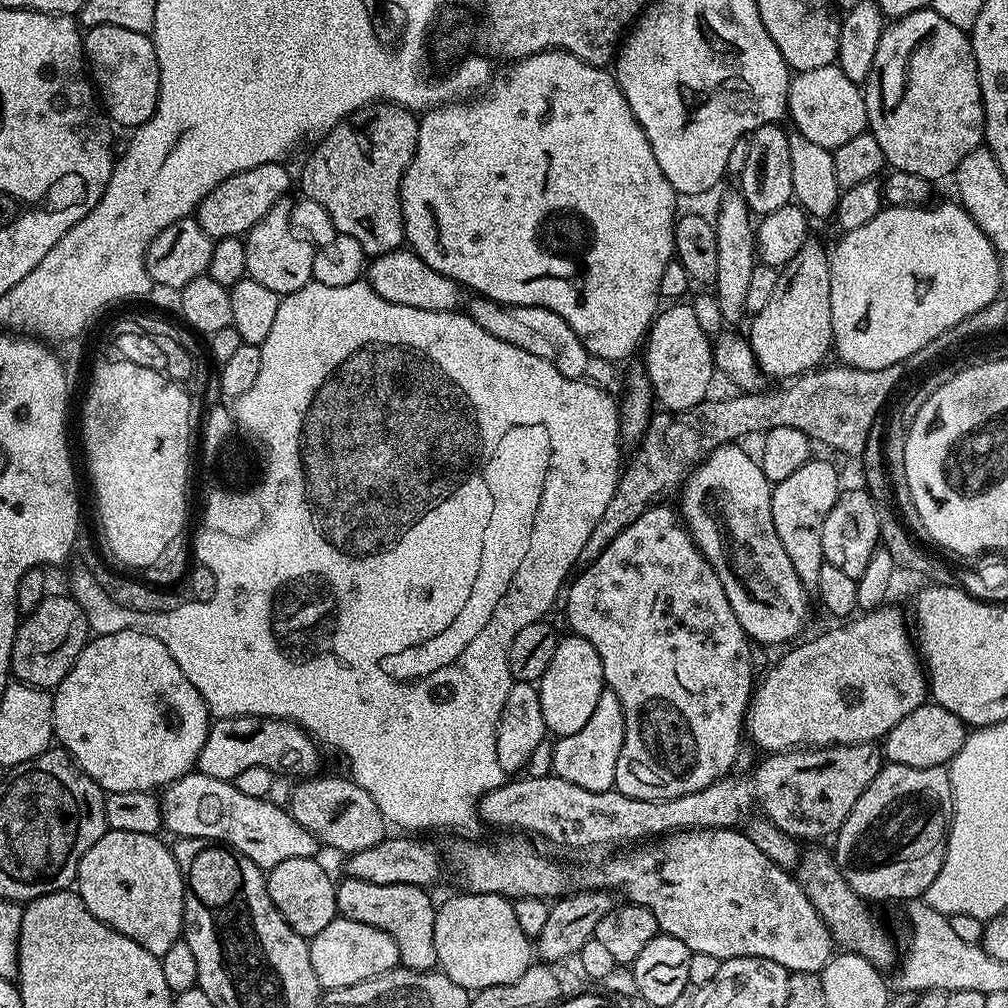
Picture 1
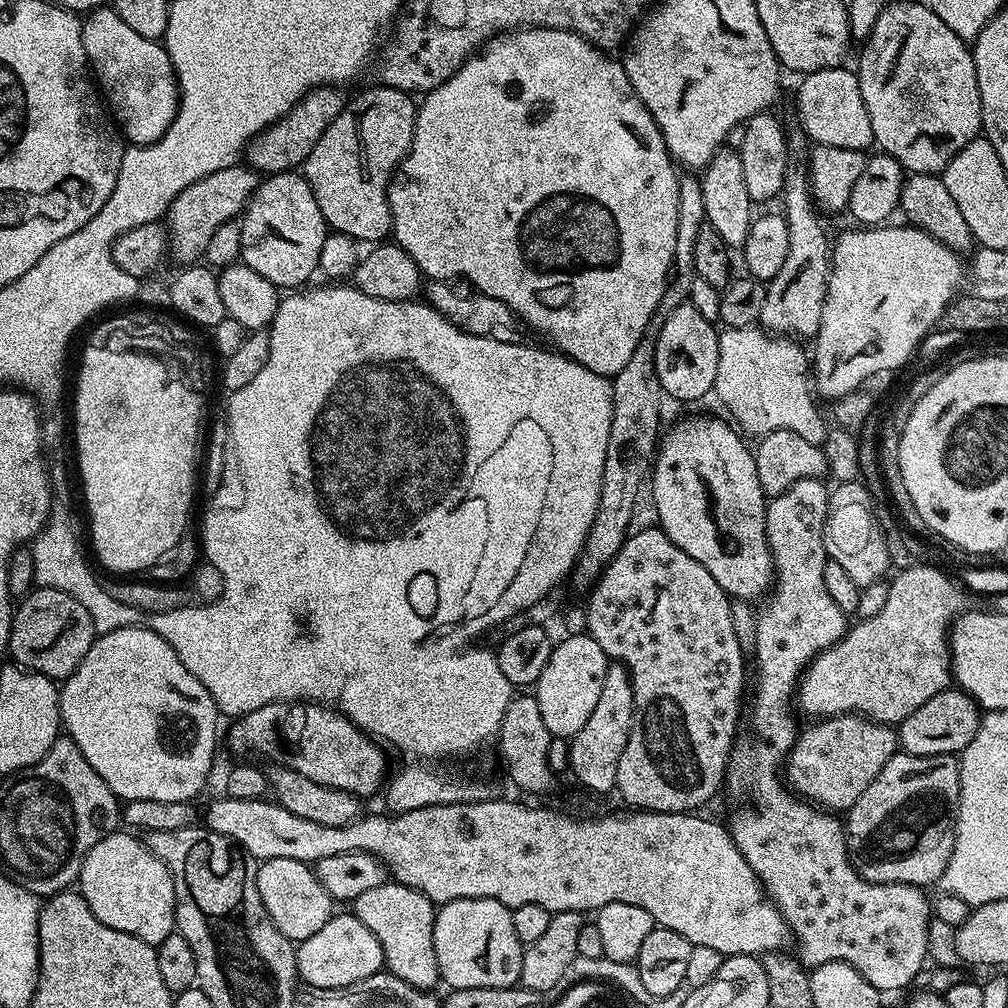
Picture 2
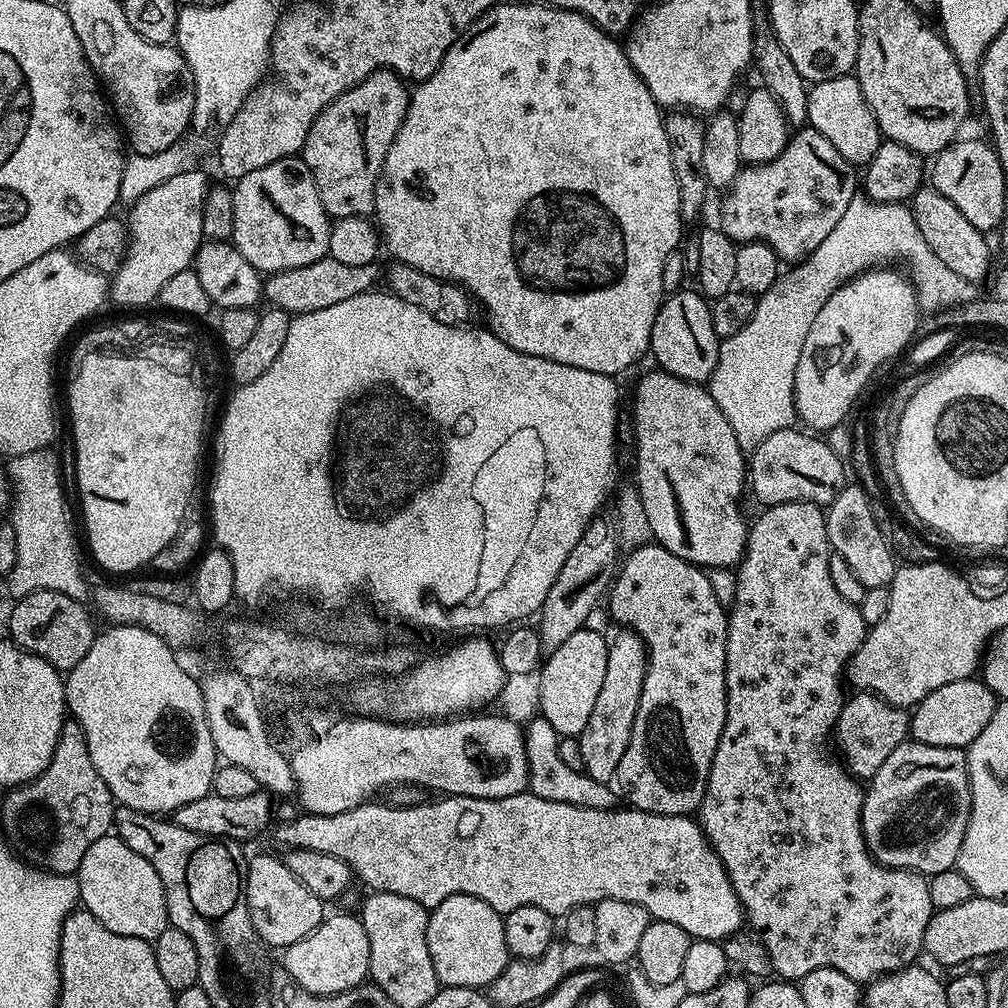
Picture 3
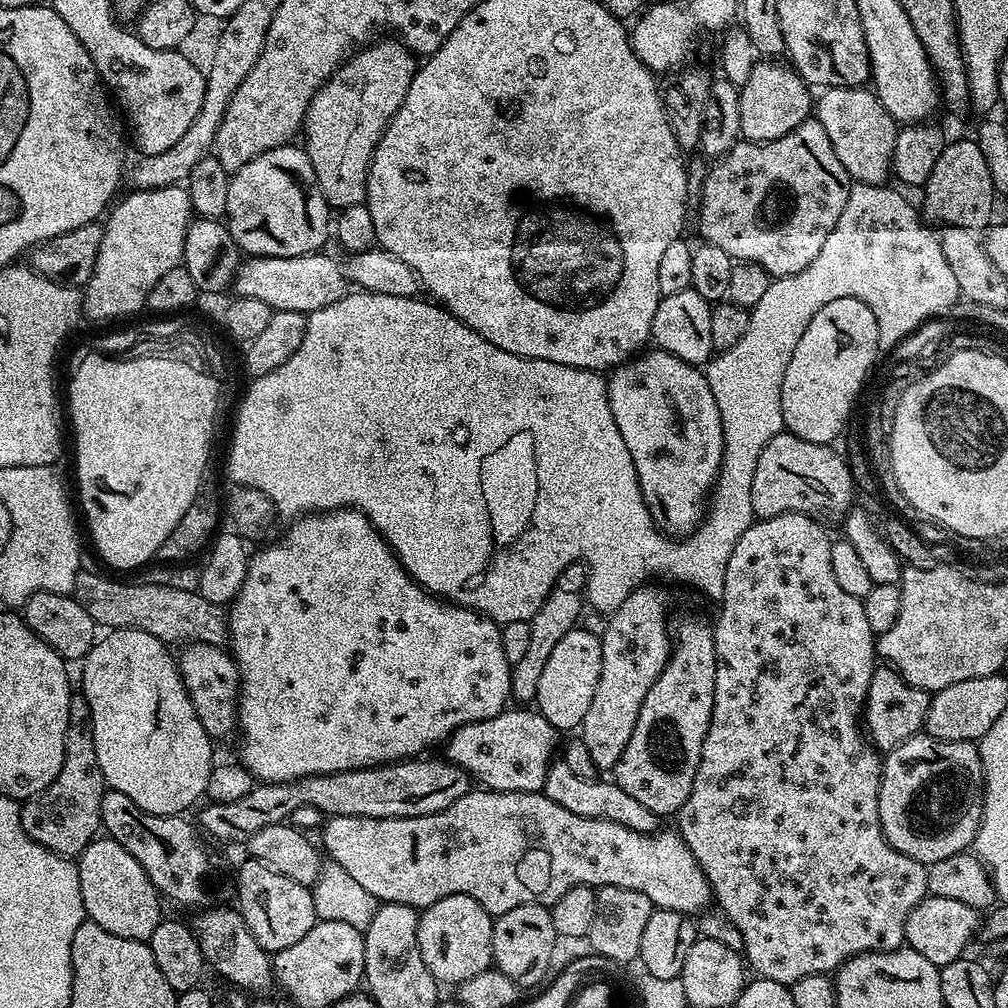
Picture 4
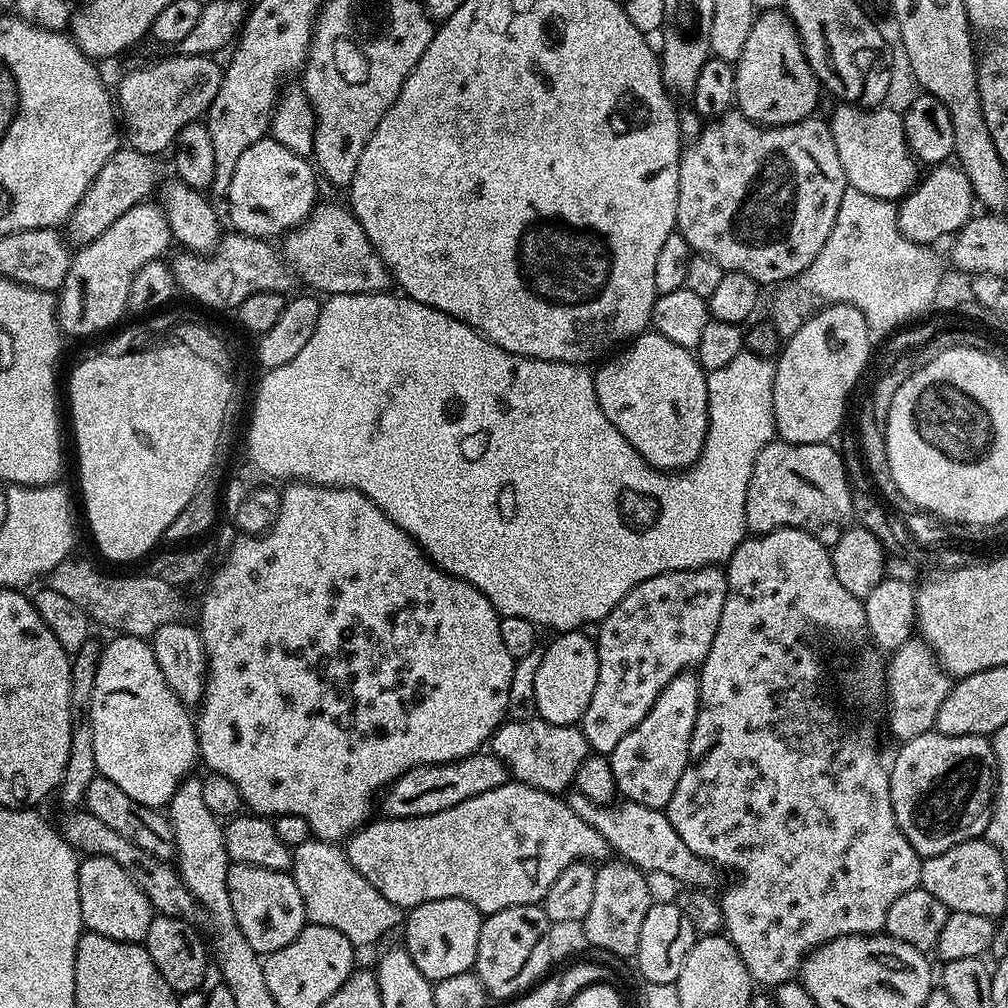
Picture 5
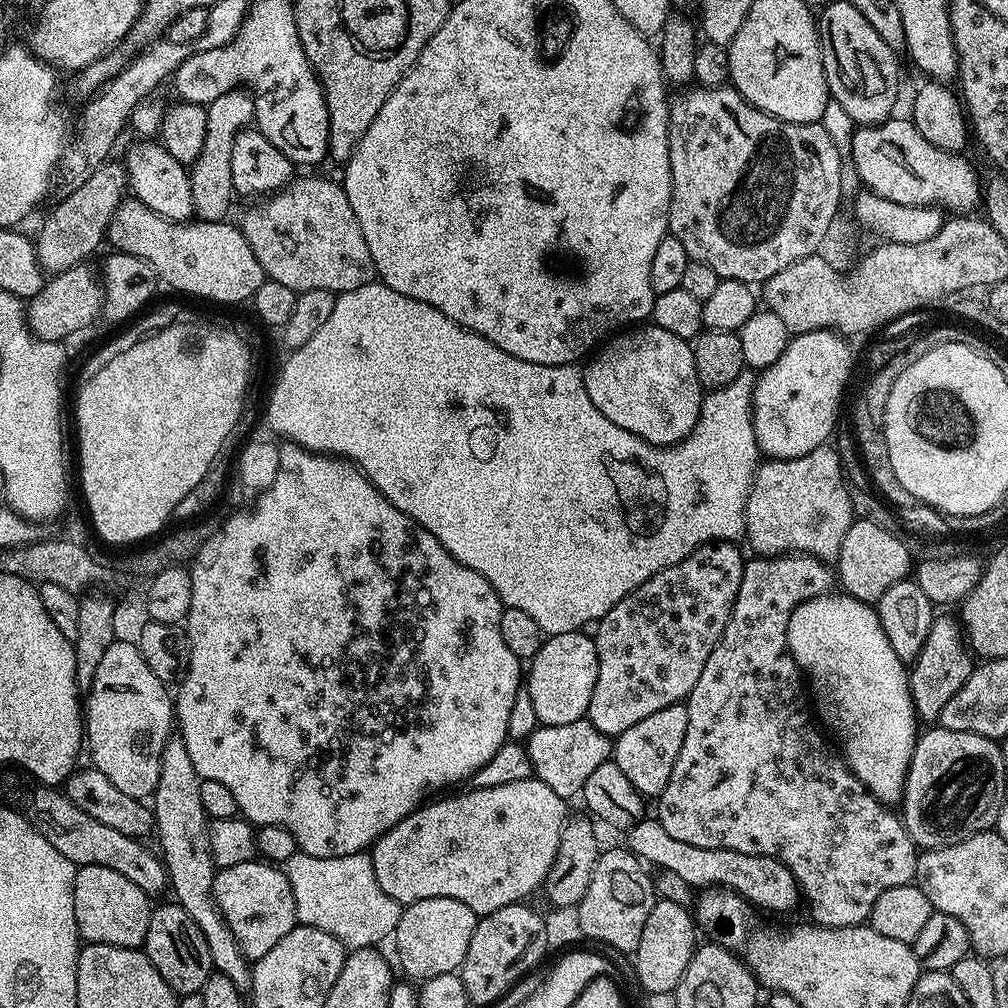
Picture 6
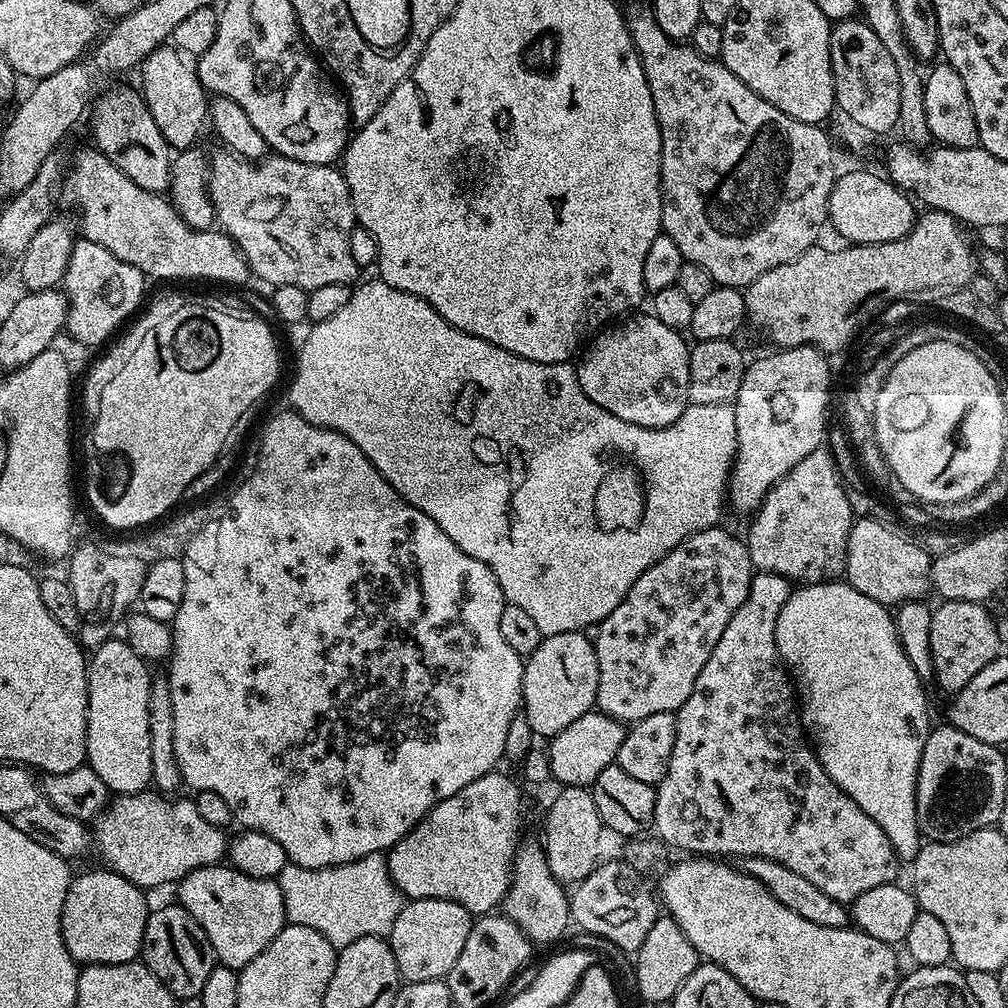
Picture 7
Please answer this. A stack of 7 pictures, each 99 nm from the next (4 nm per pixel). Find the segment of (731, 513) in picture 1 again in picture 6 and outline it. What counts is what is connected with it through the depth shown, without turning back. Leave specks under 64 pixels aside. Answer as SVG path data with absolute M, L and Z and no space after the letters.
M655 326L644 328L641 332L636 332L632 337L624 336L621 340L616 340L592 365L589 366L588 372L584 376L584 385L588 387L590 398L594 402L594 406L606 418L610 418L610 422L614 422L618 426L622 426L628 432L634 433L635 436L640 436L646 443L655 444L657 446L671 446L678 444L680 441L688 437L694 430L694 426L700 417L700 405L702 403L702 385L698 374L696 373L696 363L694 362L694 354L692 353L692 344L687 340L678 338L674 334L670 334L666 330Z

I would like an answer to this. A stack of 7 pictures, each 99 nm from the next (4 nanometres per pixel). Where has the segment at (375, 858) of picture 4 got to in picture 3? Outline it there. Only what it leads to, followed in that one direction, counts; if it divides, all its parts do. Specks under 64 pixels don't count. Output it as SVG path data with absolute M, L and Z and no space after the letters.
M523 791L510 798L470 798L469 796L444 796L436 798L433 804L419 802L407 806L393 806L369 802L357 808L346 810L342 814L300 814L296 821L288 820L285 824L277 823L276 840L285 844L285 849L301 848L302 850L322 850L326 854L334 854L334 858L342 858L352 868L357 881L360 880L372 892L389 892L402 894L402 898L414 898L423 908L433 909L446 898L466 894L474 898L482 898L495 912L505 913L518 910L518 906L538 906L546 910L553 918L563 918L570 910L585 906L595 906L603 900L621 900L634 902L648 912L652 920L674 922L674 926L682 926L686 934L698 940L715 940L723 942L729 936L741 931L746 920L744 907L740 905L738 894L722 866L716 851L704 837L699 823L691 815L663 816L653 812L643 812L631 806L613 806L610 808L579 808L566 802L546 802L546 798L538 798L533 792Z

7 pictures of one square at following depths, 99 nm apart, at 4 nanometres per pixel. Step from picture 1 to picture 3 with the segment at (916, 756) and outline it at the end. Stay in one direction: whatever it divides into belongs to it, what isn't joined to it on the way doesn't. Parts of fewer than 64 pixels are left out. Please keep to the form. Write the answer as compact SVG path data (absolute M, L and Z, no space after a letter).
M983 679L959 680L926 694L922 702L911 709L910 736L926 746L946 746L967 749L968 745L986 730L986 722L994 714L998 698L984 684Z

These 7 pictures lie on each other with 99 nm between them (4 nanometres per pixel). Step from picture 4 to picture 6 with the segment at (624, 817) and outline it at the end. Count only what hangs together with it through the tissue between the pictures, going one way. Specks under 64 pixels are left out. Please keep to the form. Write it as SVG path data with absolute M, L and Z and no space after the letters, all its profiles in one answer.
M656 818L640 820L633 828L627 829L626 836L626 847L633 856L645 865L653 864L653 869L678 874L678 878L682 878L682 882L686 882L693 890L726 888L729 892L739 894L749 905L757 909L765 908L768 912L788 912L796 903L801 903L799 882L790 869L773 856L751 856L738 850L690 846L690 842L681 842L669 834Z

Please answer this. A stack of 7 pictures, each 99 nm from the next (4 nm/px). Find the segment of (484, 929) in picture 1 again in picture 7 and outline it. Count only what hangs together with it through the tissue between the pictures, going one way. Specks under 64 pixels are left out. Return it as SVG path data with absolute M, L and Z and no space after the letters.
M442 898L408 900L394 922L392 933L386 938L398 962L401 977L407 982L430 982L445 979L454 966L454 962L458 962L458 954L462 954L462 945L466 942L466 934L470 934L473 919L472 913L458 906L458 902L450 902Z

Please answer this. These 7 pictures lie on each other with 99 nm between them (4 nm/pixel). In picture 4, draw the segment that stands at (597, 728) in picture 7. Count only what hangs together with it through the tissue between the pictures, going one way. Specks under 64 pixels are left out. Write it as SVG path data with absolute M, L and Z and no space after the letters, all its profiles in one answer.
M512 706L494 718L463 724L453 732L446 741L446 760L468 772L481 789L490 792L543 792L548 767L554 763L552 755L558 752L556 736L558 730L546 722L541 712L528 706Z

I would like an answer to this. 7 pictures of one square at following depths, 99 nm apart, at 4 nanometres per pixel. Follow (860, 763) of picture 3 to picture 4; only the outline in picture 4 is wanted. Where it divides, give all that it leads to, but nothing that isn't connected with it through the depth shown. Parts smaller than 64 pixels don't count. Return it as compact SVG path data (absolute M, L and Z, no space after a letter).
M877 667L870 678L870 690L864 699L862 713L862 727L876 751L887 754L902 746L902 742L917 735L925 727L929 703L929 693L910 686L892 668Z

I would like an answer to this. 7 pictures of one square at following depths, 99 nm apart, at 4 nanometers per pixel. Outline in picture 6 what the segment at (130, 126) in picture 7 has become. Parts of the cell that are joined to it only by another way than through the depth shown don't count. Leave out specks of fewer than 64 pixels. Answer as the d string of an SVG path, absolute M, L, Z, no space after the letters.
M144 138L128 152L122 164L127 169L128 185L131 195L141 200L147 208L154 210L167 220L188 222L193 219L196 207L190 190L189 169L178 158L174 158L163 144L152 138Z

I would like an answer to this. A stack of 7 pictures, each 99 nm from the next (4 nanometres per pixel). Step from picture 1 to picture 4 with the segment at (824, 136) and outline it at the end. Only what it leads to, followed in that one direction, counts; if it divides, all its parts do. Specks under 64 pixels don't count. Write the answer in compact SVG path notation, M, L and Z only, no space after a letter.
M867 87L826 88L819 93L814 104L814 119L826 130L838 162L846 166L846 174L858 184L883 184L889 179L894 154L897 121L892 119L886 106L875 91Z

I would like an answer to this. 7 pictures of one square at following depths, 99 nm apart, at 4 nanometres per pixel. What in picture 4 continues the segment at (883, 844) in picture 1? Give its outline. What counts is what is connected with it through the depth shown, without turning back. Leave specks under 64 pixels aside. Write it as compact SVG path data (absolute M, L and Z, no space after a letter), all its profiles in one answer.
M917 734L910 737L902 746L898 746L892 752L883 757L882 767L880 769L880 789L878 790L878 818L884 831L884 836L902 854L922 862L925 866L934 862L942 862L942 858L950 858L959 852L969 851L975 845L978 826L982 818L984 809L984 767L980 757L980 749L973 741L963 740L962 742L950 742L949 740L937 740L931 734Z

